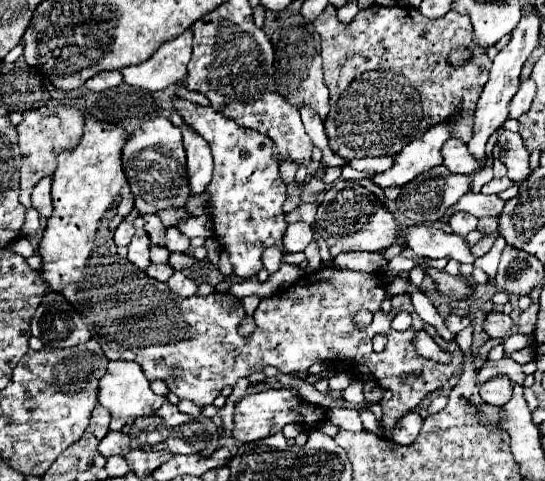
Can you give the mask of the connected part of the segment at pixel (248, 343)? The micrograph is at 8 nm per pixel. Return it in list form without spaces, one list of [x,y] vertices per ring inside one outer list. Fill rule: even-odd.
[[[99,120],[85,122],[85,134],[79,146],[73,148],[73,152],[63,152],[57,158],[59,166],[53,174],[53,188],[51,188],[55,210],[47,220],[47,228],[39,242],[39,256],[43,260],[39,272],[41,280],[47,282],[49,290],[63,294],[65,300],[81,314],[83,322],[91,332],[91,338],[101,344],[109,360],[137,362],[143,368],[147,380],[155,380],[155,378],[165,380],[175,396],[179,396],[181,400],[191,400],[197,406],[213,404],[213,400],[221,394],[225,386],[233,386],[239,378],[253,374],[255,370],[263,370],[265,366],[275,366],[283,374],[305,372],[317,360],[329,360],[341,370],[351,370],[351,374],[357,374],[359,366],[367,366],[371,368],[375,382],[383,390],[381,422],[385,428],[393,428],[393,424],[397,424],[401,416],[413,410],[423,400],[425,394],[441,388],[461,366],[463,356],[457,342],[445,342],[435,332],[433,326],[425,324],[415,314],[409,294],[391,298],[393,304],[391,314],[381,312],[381,302],[387,296],[381,274],[365,274],[365,272],[351,272],[351,270],[337,270],[337,268],[321,268],[313,274],[305,274],[291,288],[261,300],[261,304],[253,314],[257,322],[257,332],[253,332],[253,336],[249,338],[241,338],[237,334],[237,326],[245,318],[245,308],[241,300],[235,298],[233,294],[213,292],[207,296],[195,294],[189,298],[179,298],[175,292],[171,292],[171,288],[165,282],[149,278],[147,272],[139,270],[129,260],[121,258],[115,252],[115,244],[113,244],[113,232],[119,226],[119,222],[133,210],[133,200],[135,200],[121,168],[121,144],[125,144],[125,140],[127,140],[127,132],[123,128],[117,128],[115,124],[101,124]],[[359,308],[367,308],[373,314],[373,322],[365,330],[355,330],[353,326],[353,314]],[[399,310],[407,310],[409,314],[413,314],[413,324],[405,332],[397,332],[391,328],[391,320]],[[419,330],[425,330],[439,344],[439,348],[449,350],[453,354],[453,360],[449,364],[441,364],[417,356],[411,342],[415,332]],[[381,332],[387,334],[387,346],[383,352],[375,354],[373,338]],[[175,368],[181,370],[179,378],[173,376]],[[401,374],[409,374],[409,378],[401,380]]]

